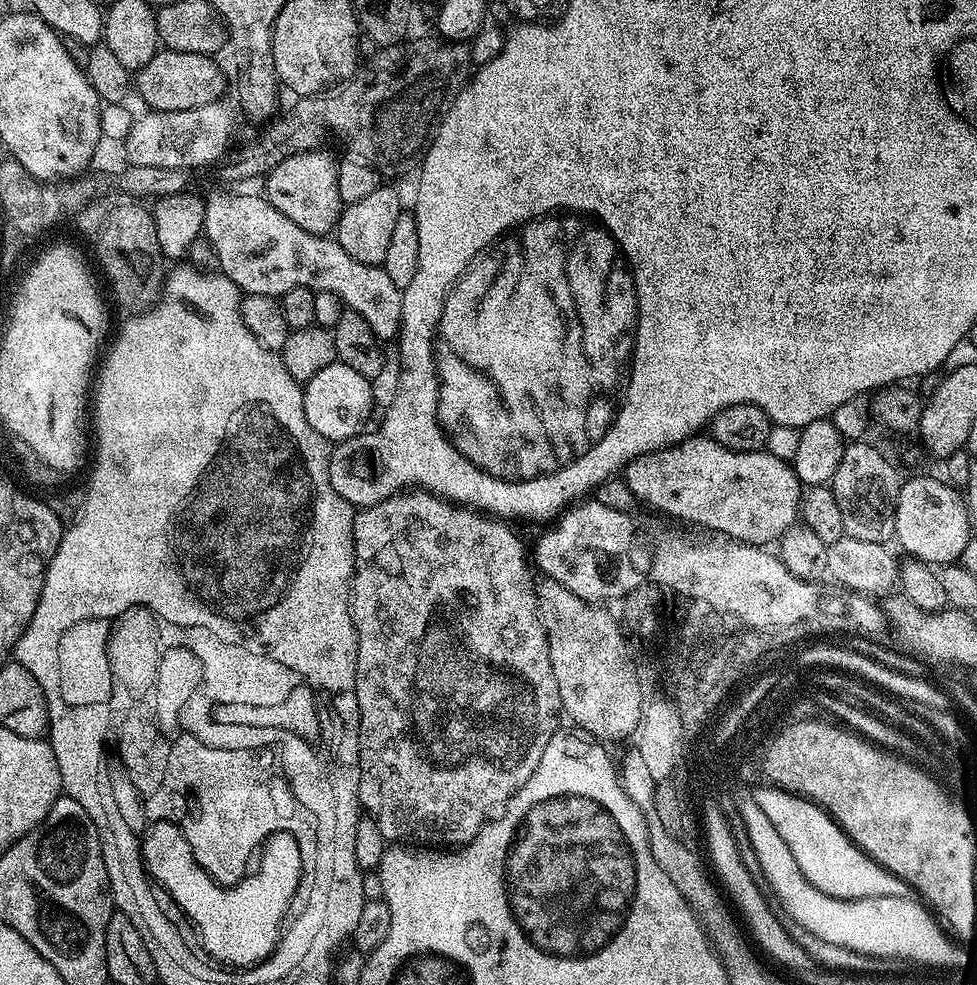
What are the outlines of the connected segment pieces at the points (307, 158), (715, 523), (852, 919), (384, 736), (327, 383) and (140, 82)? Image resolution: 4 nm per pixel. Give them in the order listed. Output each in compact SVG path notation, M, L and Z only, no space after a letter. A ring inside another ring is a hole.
M317 150L286 156L266 177L266 199L275 208L282 210L282 214L286 214L290 222L302 226L302 230L310 234L323 237L327 237L335 229L342 211L338 194L337 161L331 160L328 155L327 151Z
M708 434L688 436L669 448L660 448L657 452L647 452L634 458L622 469L622 478L641 505L649 504L654 511L665 512L688 524L701 524L712 531L709 533L741 544L768 546L771 540L772 543L779 541L780 535L791 524L797 523L800 514L800 498L748 498L748 486L742 486L742 474L738 474L738 452L722 446Z
M748 798L740 800L738 807L750 834L750 842L754 844L754 854L758 854L758 861L768 879L771 895L776 895L782 911L810 930L810 934L818 934L818 938L826 942L836 941L863 953L898 954L907 960L917 957L933 962L954 962L957 958L957 952L944 938L929 929L927 916L917 904L907 904L904 898L893 896L876 896L872 900L836 900L822 894L822 890L813 886L802 870L798 870L790 848L778 830L774 830L774 824L766 814ZM903 932L908 932L908 936L903 936Z
M405 490L397 495L386 498L377 504L361 507L354 518L354 542L356 543L356 566L352 573L352 590L348 594L348 609L354 622L356 641L358 642L358 658L356 659L356 693L358 694L358 710L360 711L360 807L371 816L378 830L382 830L385 842L407 842L412 846L459 846L467 844L476 836L481 826L489 819L491 808L499 809L521 788L534 774L538 762L542 758L542 750L546 750L546 742L561 727L562 709L560 707L560 691L558 682L554 682L554 666L550 666L550 650L548 635L540 621L538 602L536 601L537 581L532 580L533 565L530 563L530 552L524 549L524 544L511 532L509 525L498 518L491 518L467 506L453 504L450 500L441 500L430 492L423 490Z
M339 362L326 366L326 370L314 374L308 383L303 385L304 409L306 422L314 426L318 434L329 442L349 440L365 431L368 415L372 412L372 384L367 376L350 370L350 366Z
M157 51L141 72L135 73L134 88L140 91L147 107L154 112L177 112L201 108L217 103L224 92L224 72L215 64L212 56L189 52Z

